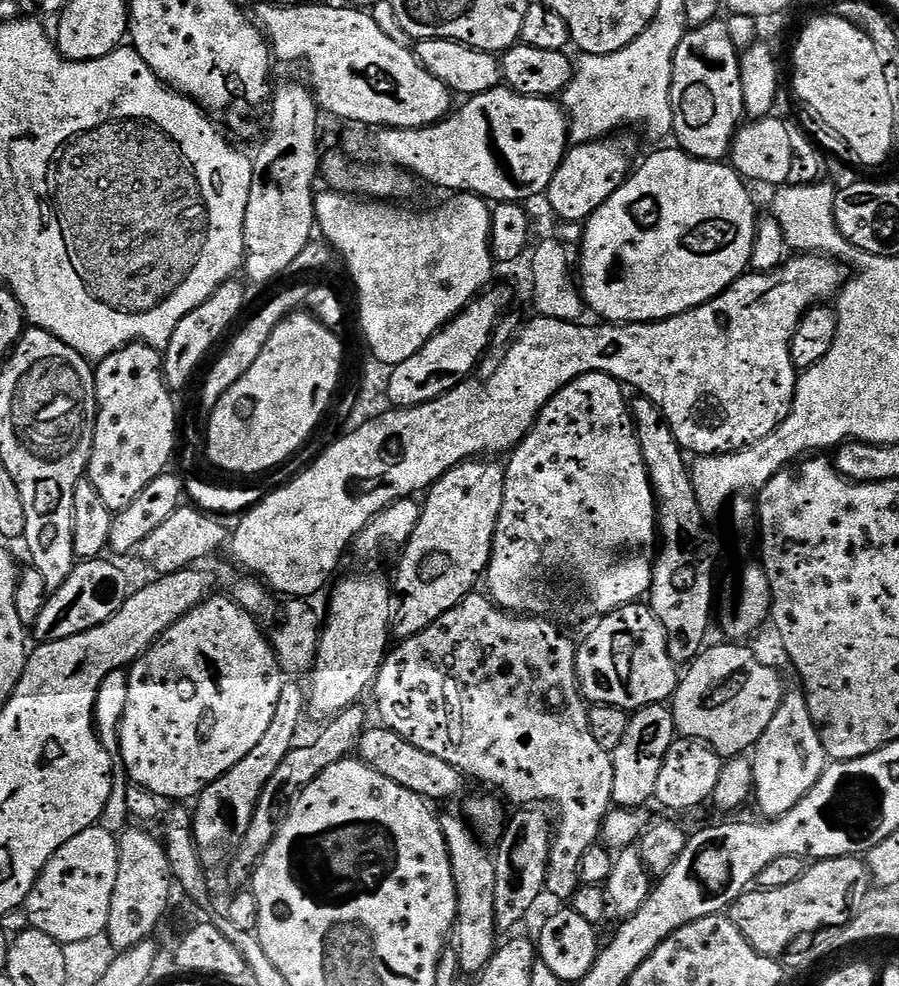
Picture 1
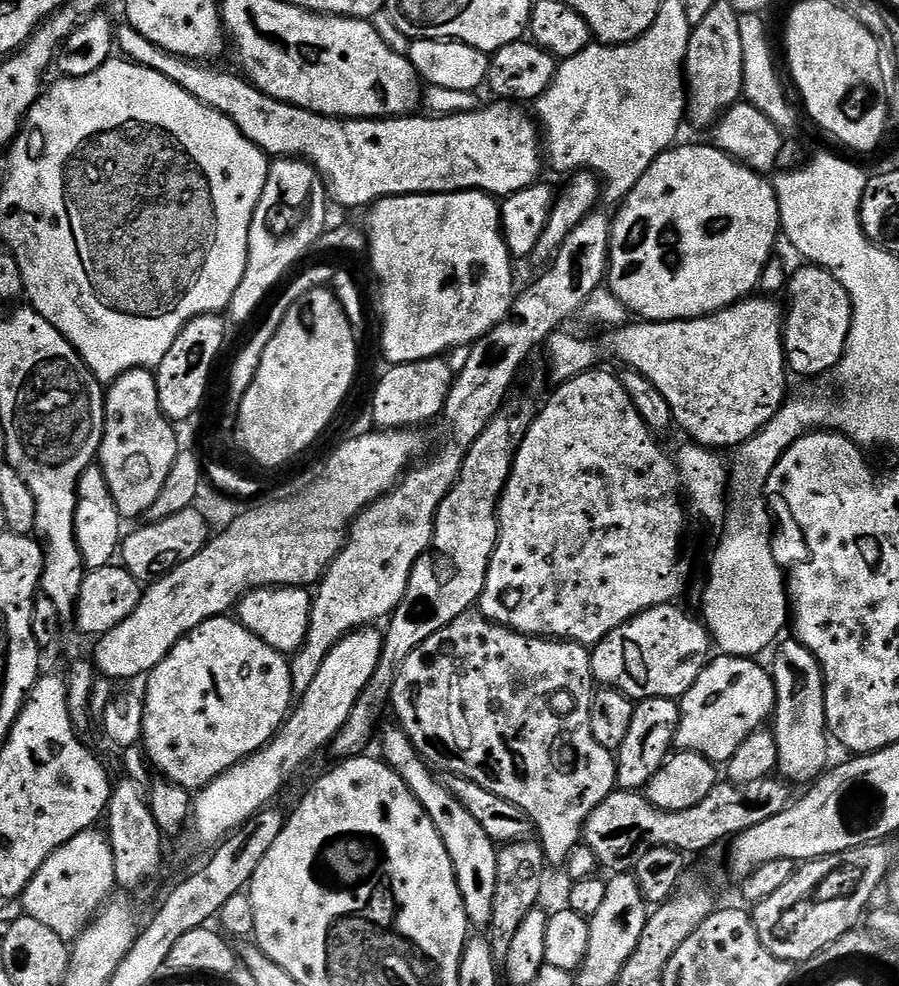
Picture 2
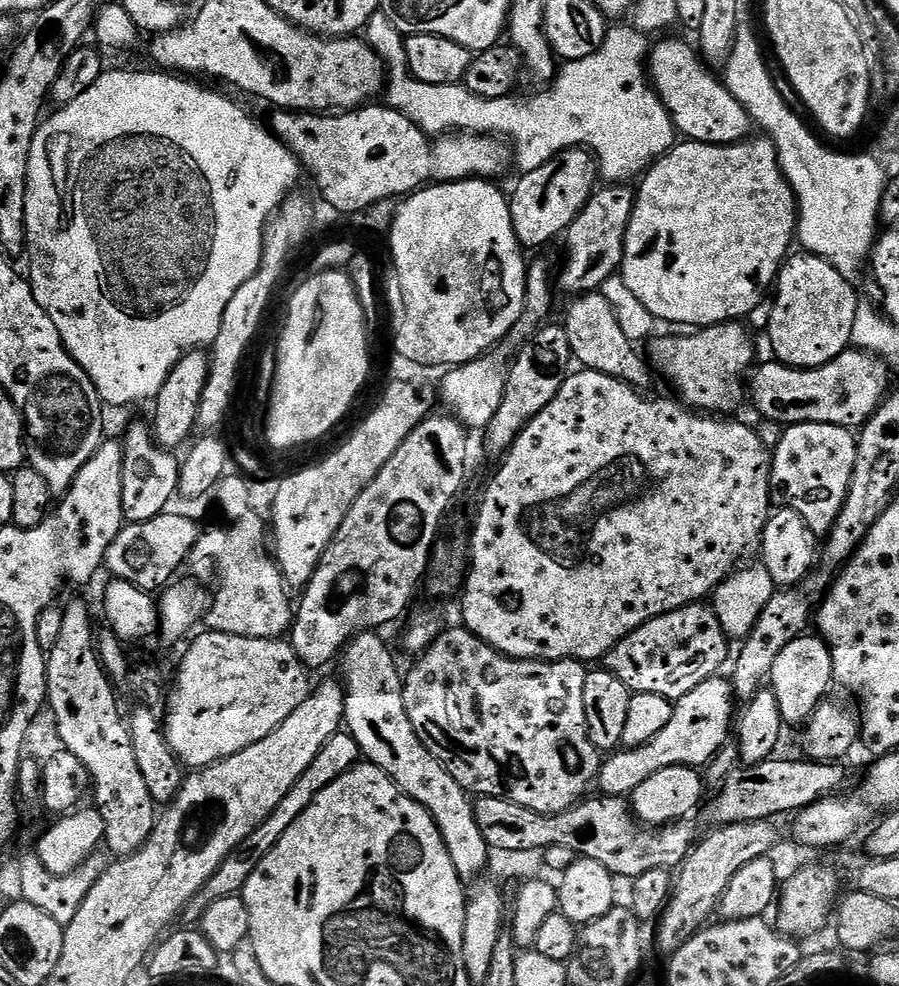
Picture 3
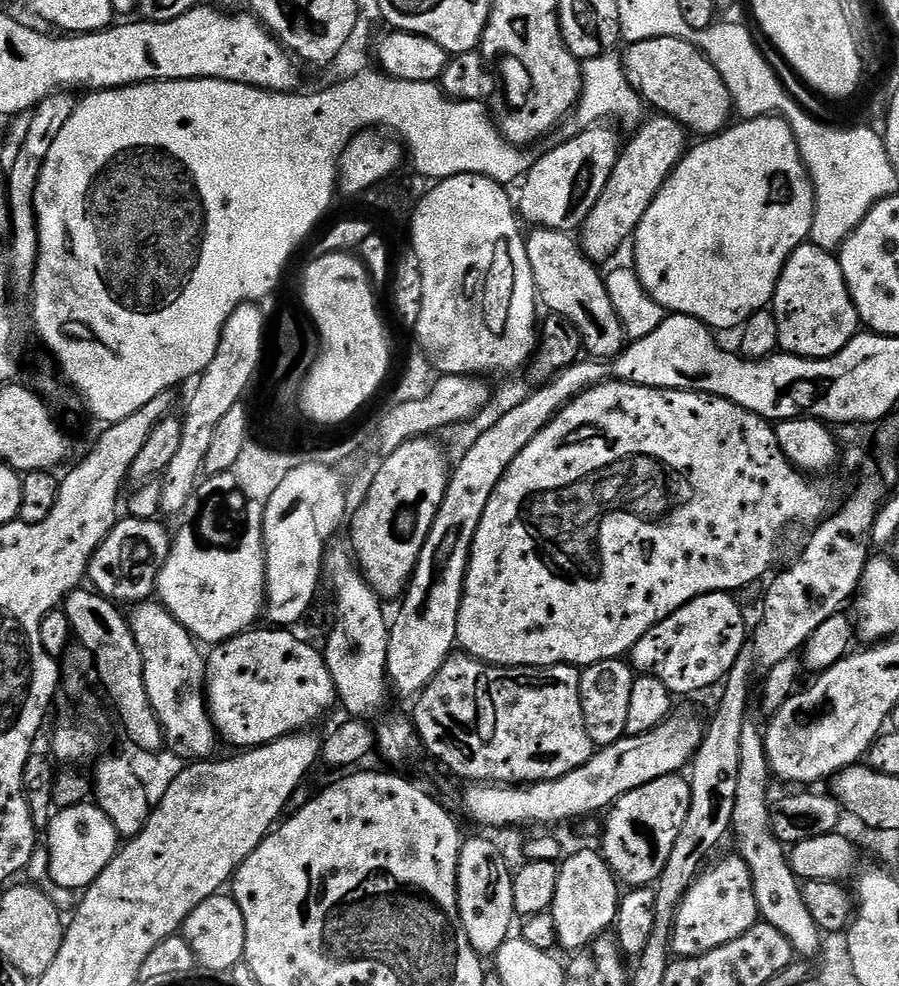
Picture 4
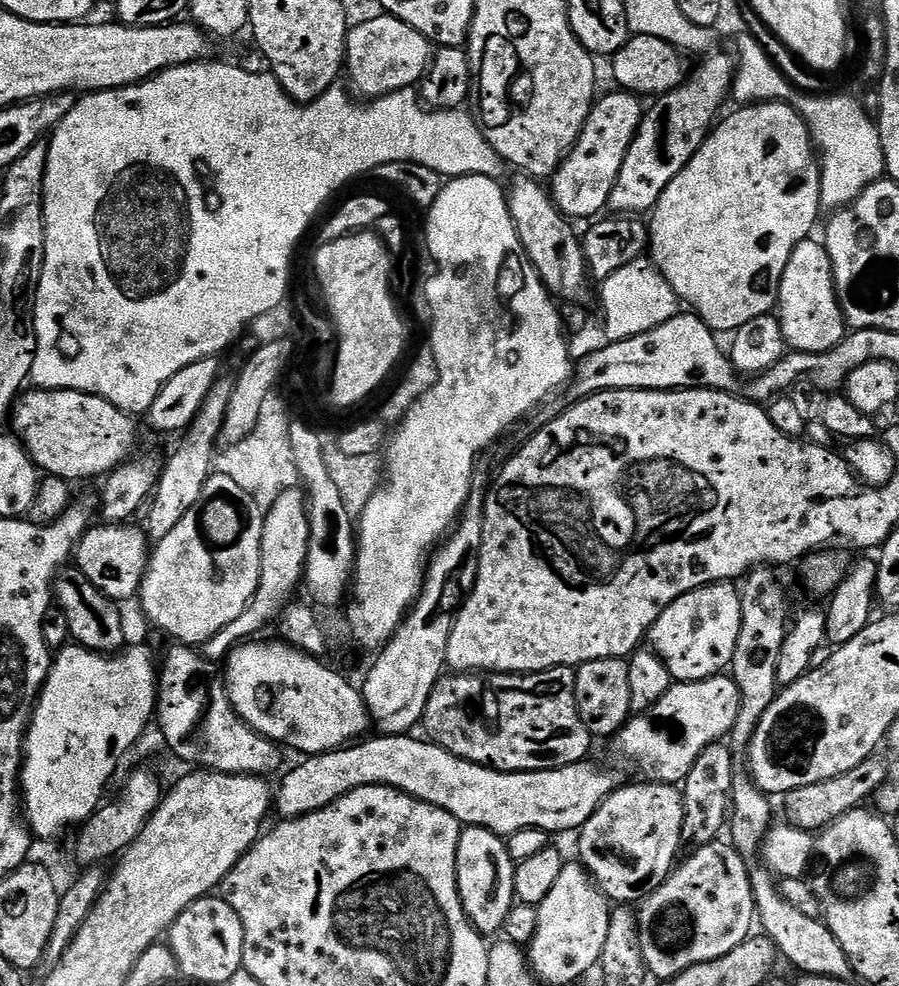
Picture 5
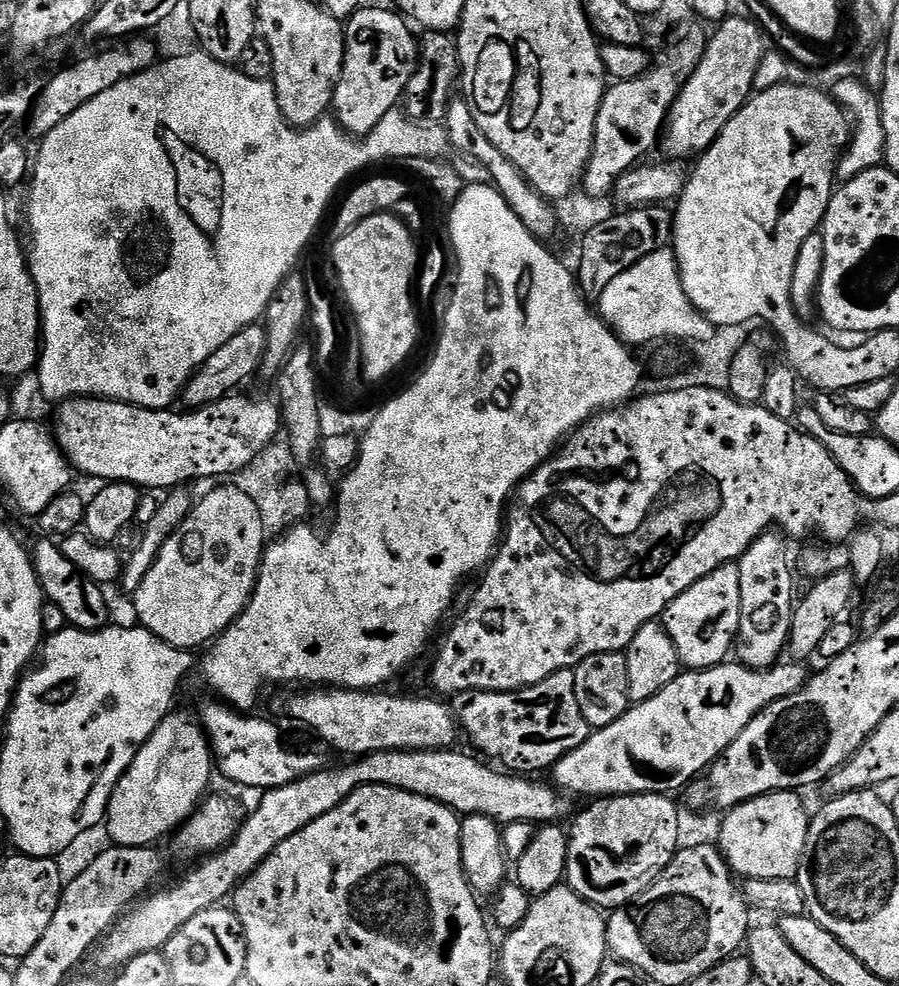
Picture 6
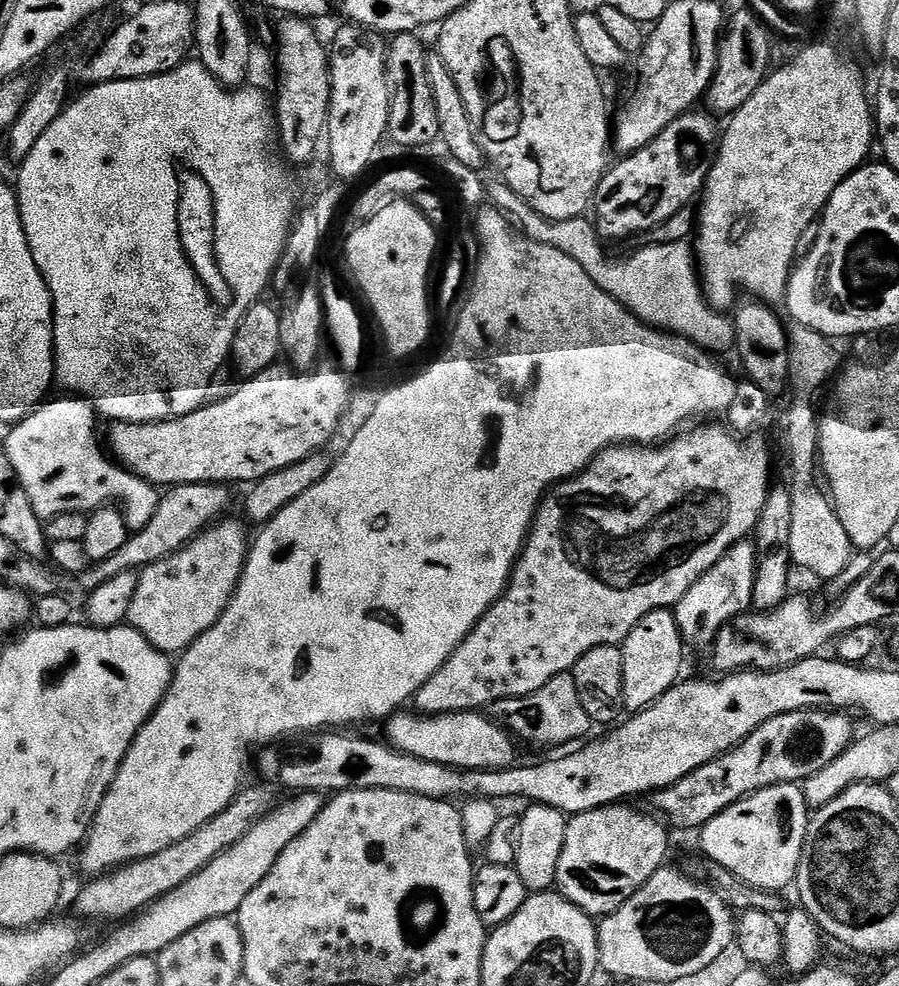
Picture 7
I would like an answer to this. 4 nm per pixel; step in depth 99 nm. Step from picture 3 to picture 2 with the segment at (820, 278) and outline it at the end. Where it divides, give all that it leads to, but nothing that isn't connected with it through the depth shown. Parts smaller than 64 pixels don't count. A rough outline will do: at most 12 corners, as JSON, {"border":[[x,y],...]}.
{"border":[[826,269],[791,273],[783,323],[793,375],[841,360],[852,325],[845,287]]}

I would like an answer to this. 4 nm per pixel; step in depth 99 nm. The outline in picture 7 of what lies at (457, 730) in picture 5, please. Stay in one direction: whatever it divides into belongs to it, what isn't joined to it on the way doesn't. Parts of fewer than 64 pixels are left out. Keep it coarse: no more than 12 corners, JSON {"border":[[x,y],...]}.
{"border":[[571,672],[490,712],[521,741],[575,745],[594,728]]}

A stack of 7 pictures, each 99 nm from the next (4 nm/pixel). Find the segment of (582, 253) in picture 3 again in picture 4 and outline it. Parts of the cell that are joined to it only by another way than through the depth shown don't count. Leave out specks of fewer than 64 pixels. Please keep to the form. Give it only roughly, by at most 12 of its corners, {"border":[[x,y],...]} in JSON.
{"border":[[659,114],[621,147],[578,229],[597,266],[610,259],[689,147]]}

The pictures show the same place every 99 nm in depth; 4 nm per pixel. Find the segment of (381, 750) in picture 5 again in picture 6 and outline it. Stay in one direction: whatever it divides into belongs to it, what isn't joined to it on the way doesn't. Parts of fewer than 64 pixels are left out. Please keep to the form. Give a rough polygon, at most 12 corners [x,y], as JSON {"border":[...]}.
{"border":[[456,751],[370,752],[267,789],[231,844],[125,915],[119,970],[223,905],[286,838],[365,784],[461,817],[548,826],[551,783]]}

